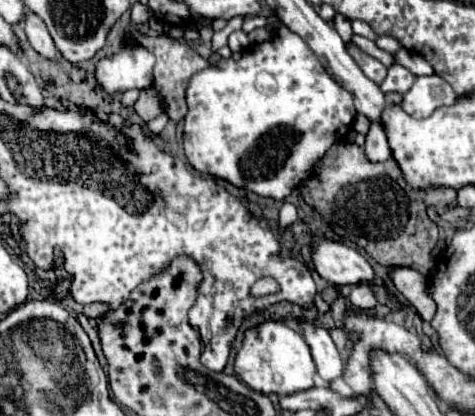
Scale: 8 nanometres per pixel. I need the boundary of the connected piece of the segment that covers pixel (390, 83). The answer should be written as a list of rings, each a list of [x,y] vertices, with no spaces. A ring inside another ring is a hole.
[[[392,65],[388,69],[388,75],[386,75],[384,83],[380,85],[380,89],[384,93],[400,93],[400,95],[404,95],[412,87],[412,83],[414,83],[414,75],[406,67]]]

